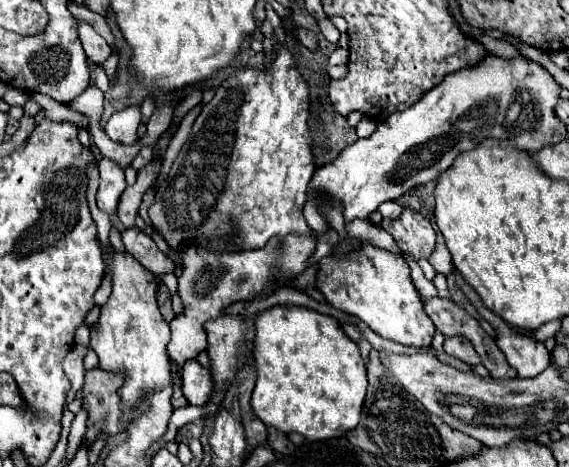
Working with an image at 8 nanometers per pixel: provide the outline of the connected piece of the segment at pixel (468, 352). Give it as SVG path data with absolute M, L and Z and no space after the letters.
M446 337L444 339L444 351L460 361L466 361L470 365L478 365L480 357L474 351L474 345L466 337Z

